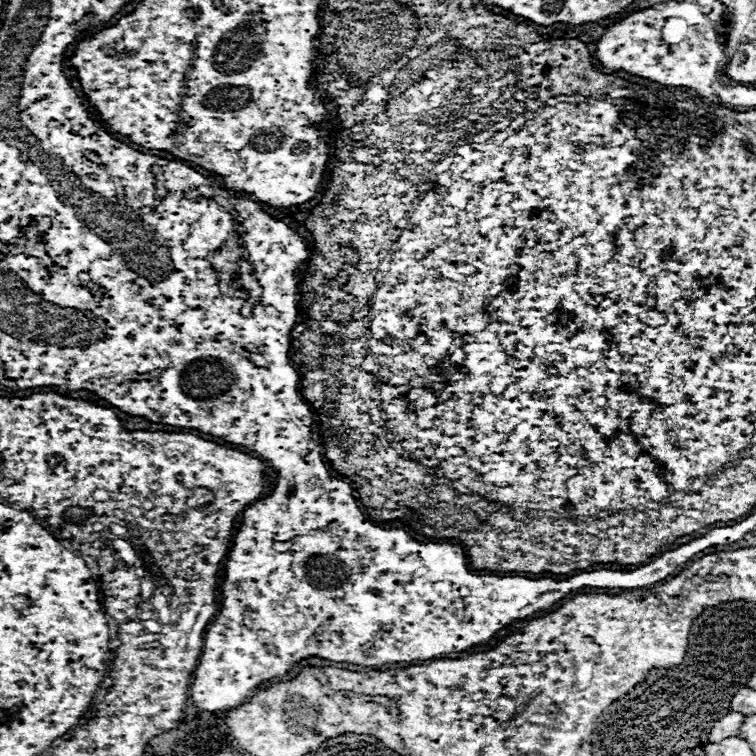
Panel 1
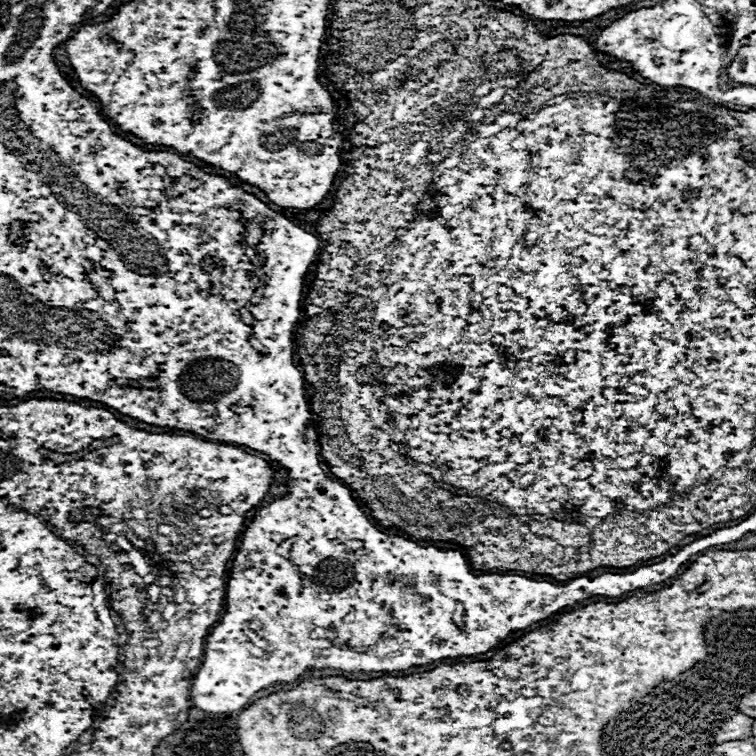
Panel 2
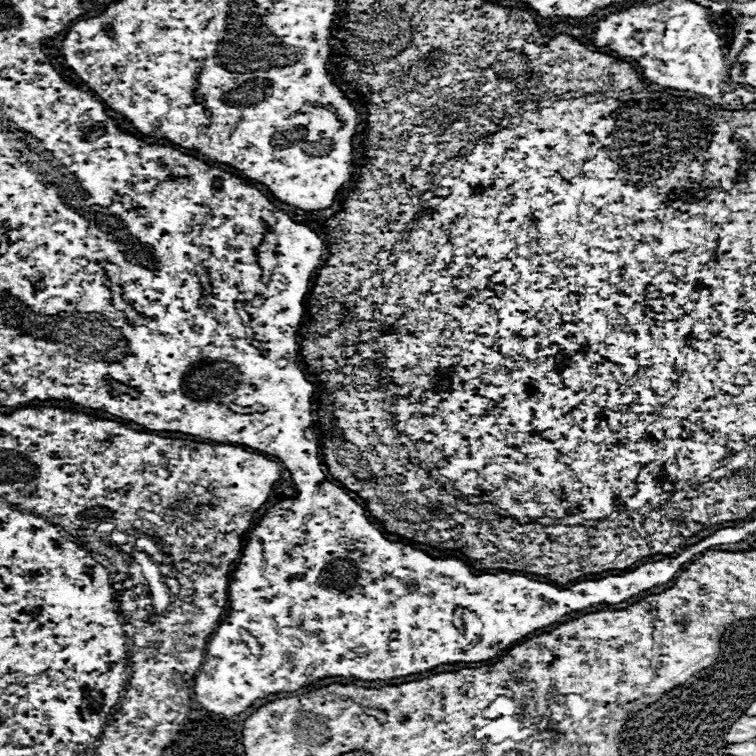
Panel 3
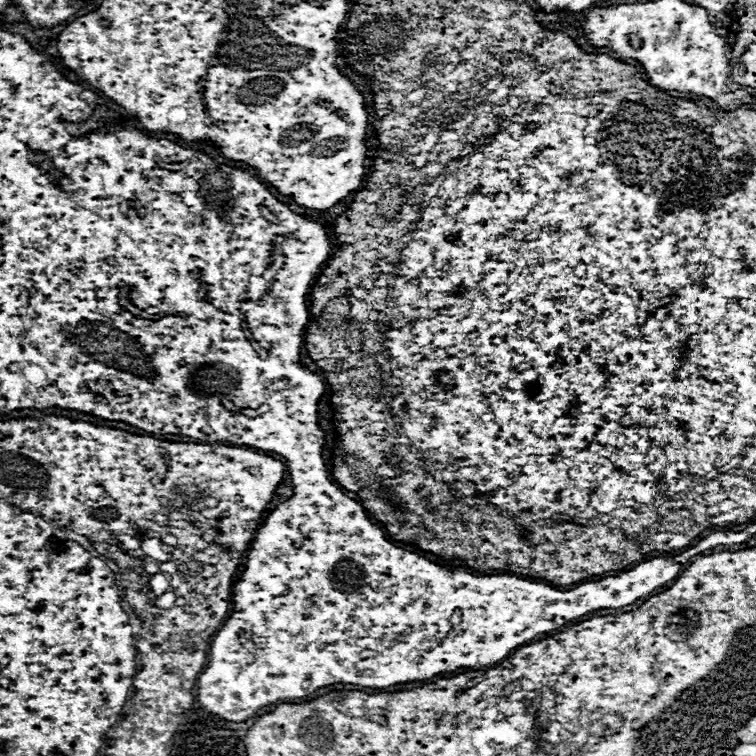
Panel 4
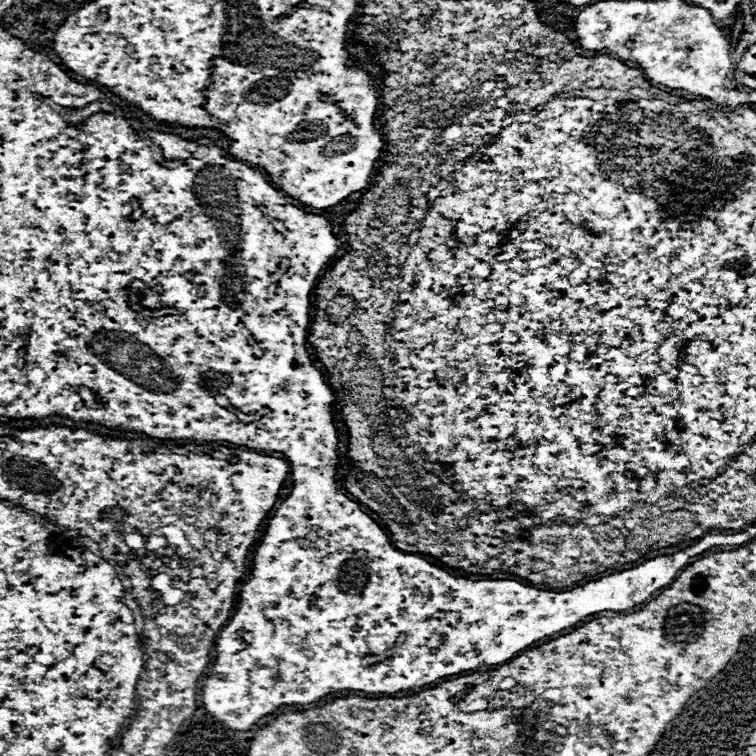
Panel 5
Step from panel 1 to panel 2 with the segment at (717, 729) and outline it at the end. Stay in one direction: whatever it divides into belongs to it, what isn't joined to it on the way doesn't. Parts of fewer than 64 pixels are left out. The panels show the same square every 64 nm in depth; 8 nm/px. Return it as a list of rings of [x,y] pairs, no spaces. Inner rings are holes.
[[[738,712],[728,722],[724,722],[722,728],[716,730],[716,744],[722,744],[722,742],[731,740],[748,739],[751,735],[753,723],[753,718],[742,714],[742,712]]]

